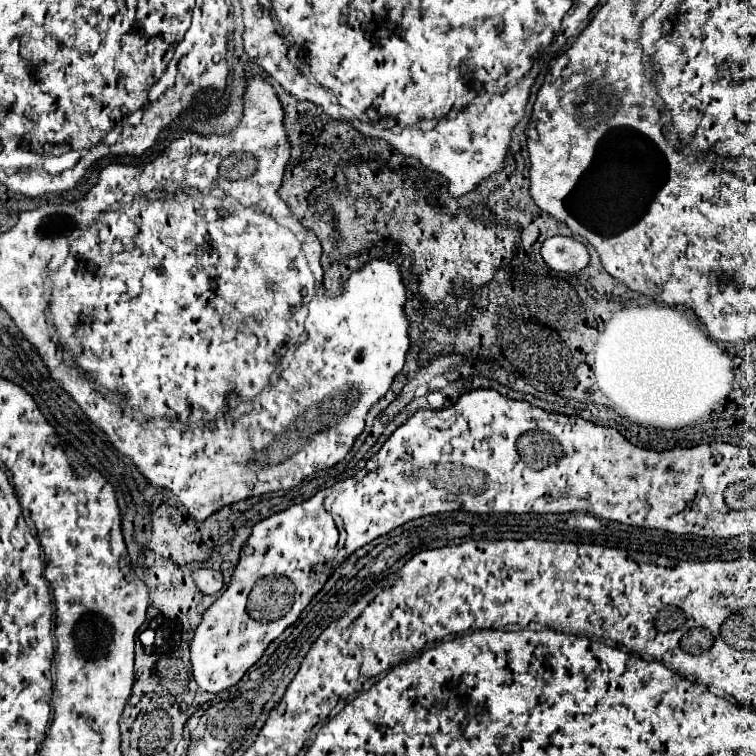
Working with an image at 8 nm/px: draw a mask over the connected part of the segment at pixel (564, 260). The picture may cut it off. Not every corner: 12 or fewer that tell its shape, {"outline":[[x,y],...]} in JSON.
{"outline":[[571,236],[547,238],[543,260],[557,272],[589,264],[585,244]]}

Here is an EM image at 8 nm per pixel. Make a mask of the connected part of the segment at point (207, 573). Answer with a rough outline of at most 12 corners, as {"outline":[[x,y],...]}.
{"outline":[[211,568],[193,572],[193,580],[203,594],[217,594],[223,576]]}

